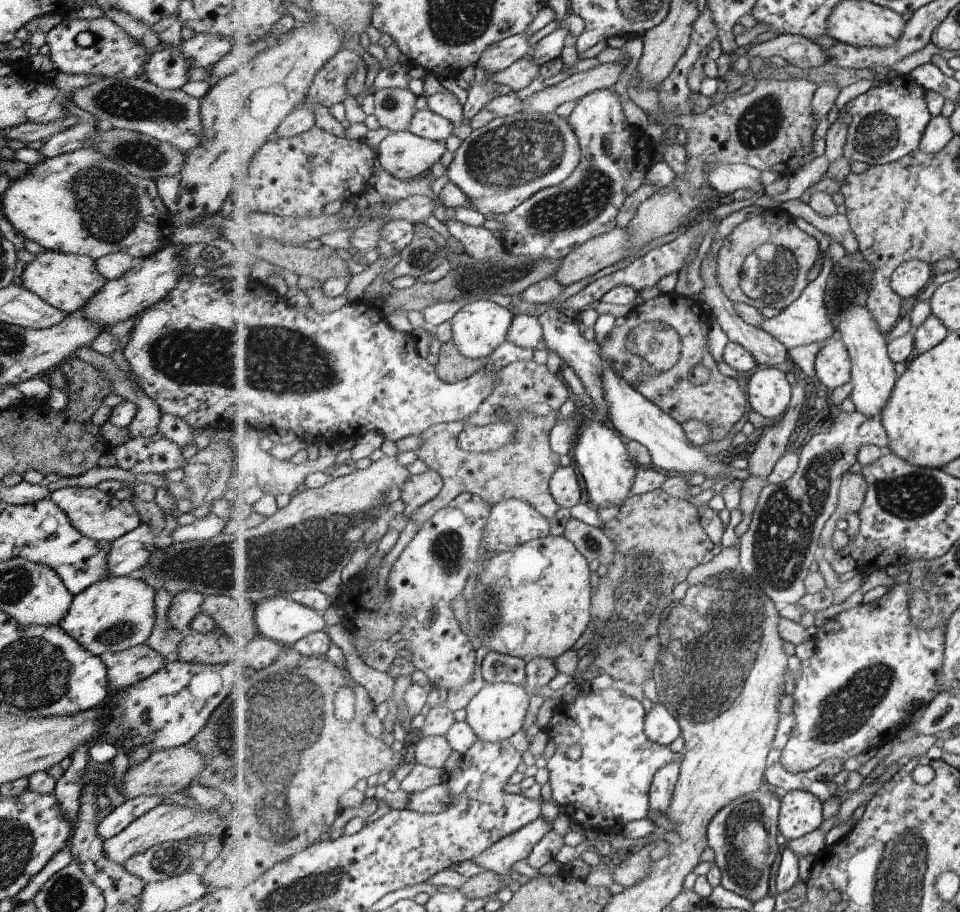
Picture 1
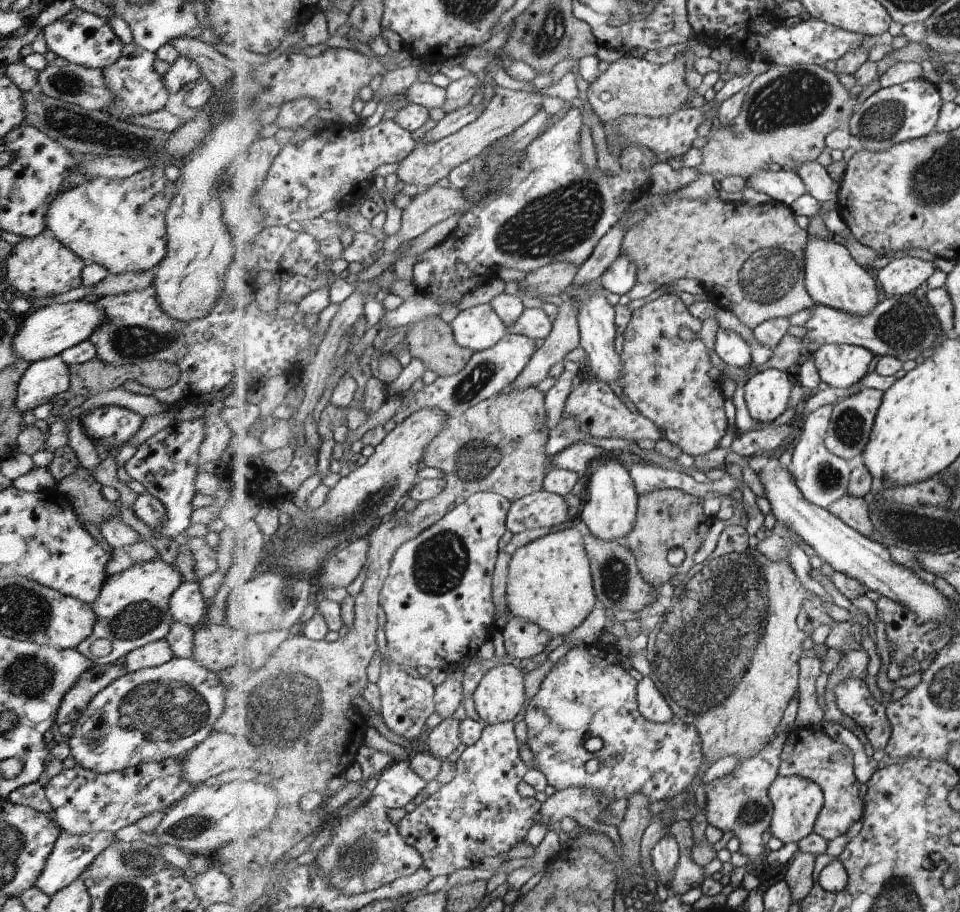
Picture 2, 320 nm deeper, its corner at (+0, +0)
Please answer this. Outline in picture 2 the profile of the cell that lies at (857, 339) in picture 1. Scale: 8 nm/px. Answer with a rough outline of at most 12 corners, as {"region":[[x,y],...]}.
{"region":[[808,236],[806,287],[819,305],[868,315],[877,279],[844,242]]}

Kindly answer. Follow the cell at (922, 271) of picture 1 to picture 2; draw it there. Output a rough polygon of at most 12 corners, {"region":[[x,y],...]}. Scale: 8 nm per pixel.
{"region":[[905,256],[877,273],[892,297],[904,297],[928,282],[931,261]]}

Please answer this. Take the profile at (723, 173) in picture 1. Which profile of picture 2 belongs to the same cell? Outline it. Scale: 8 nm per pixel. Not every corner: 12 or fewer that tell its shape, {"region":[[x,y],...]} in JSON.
{"region":[[762,170],[749,187],[791,206],[809,193],[800,174]]}

